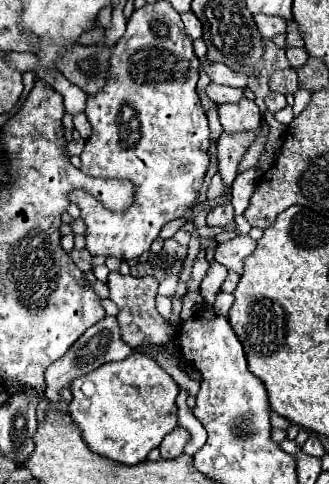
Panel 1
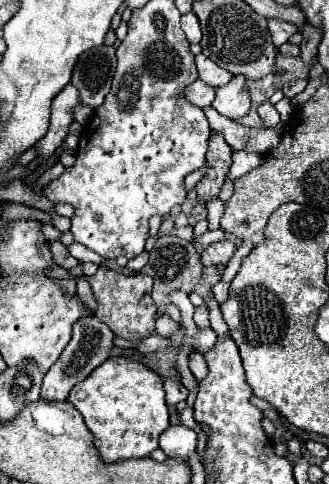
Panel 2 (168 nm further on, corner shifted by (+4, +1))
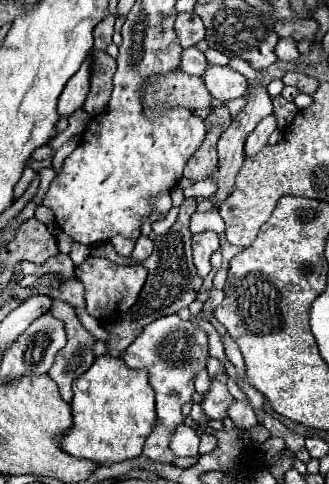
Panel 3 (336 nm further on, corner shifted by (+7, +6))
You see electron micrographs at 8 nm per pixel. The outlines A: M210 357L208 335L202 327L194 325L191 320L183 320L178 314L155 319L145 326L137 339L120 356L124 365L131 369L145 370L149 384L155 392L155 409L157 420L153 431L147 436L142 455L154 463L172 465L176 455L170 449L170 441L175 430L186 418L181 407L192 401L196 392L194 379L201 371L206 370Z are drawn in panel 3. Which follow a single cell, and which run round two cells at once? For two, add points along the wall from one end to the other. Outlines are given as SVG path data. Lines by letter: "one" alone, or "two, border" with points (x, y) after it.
A: one

